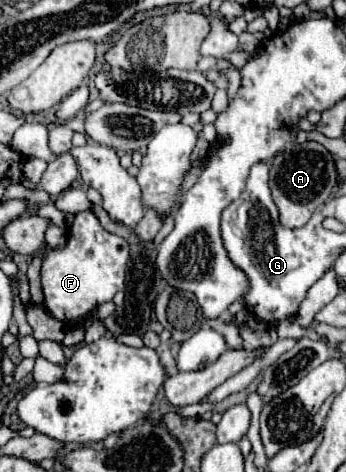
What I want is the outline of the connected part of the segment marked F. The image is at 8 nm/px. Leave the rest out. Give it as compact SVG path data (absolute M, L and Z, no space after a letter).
M93 211L77 213L67 233L65 249L53 249L43 259L41 285L45 309L67 327L73 327L83 317L91 315L99 303L111 301L115 293L125 287L129 245L123 237L105 231Z

